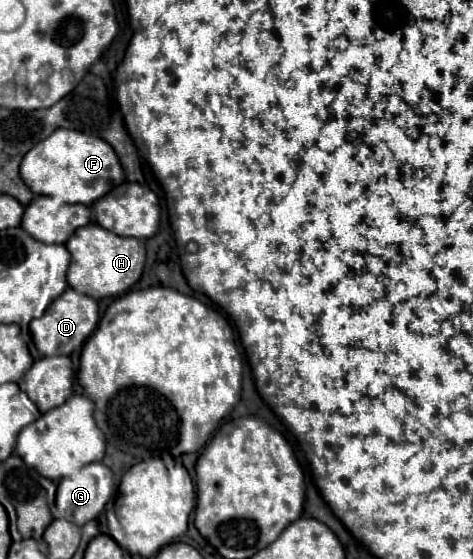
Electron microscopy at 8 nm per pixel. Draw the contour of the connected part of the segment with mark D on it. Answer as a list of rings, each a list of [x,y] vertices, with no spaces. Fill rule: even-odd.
[[[68,288],[56,300],[56,304],[52,302],[46,308],[46,314],[42,314],[42,318],[36,318],[34,322],[30,322],[30,332],[32,332],[32,338],[34,338],[38,352],[42,356],[46,356],[46,354],[66,354],[66,356],[70,356],[74,350],[82,348],[86,338],[94,332],[98,320],[100,320],[98,302],[90,296],[78,294],[76,290]]]

